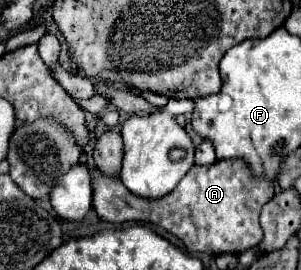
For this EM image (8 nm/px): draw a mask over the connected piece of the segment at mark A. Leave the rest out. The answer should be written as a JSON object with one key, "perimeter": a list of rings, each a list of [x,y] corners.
{"perimeter":[[[217,161],[207,167],[193,165],[183,177],[183,183],[167,195],[167,199],[139,199],[131,195],[117,177],[103,175],[97,167],[89,169],[93,183],[93,209],[97,215],[111,223],[125,221],[147,221],[163,227],[165,231],[179,237],[189,253],[241,253],[249,247],[257,247],[263,239],[259,225],[259,213],[271,199],[271,183],[255,183],[251,171],[243,163]]]}

